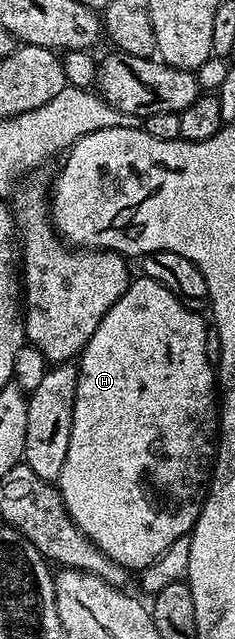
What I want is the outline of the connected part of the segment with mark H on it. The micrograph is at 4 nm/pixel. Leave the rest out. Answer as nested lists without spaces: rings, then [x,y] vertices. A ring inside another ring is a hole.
[[[137,276],[130,281],[127,292],[111,304],[109,311],[99,320],[95,336],[85,345],[79,355],[77,366],[77,387],[75,388],[75,412],[71,420],[71,444],[67,448],[67,461],[63,463],[63,472],[56,480],[56,487],[61,491],[63,504],[71,520],[91,541],[95,543],[117,566],[125,567],[129,572],[140,572],[163,556],[175,540],[186,537],[192,531],[205,503],[205,492],[213,472],[217,456],[215,439],[219,434],[219,390],[215,385],[215,366],[208,362],[206,337],[209,330],[198,311],[187,308],[163,284],[144,276]]]

